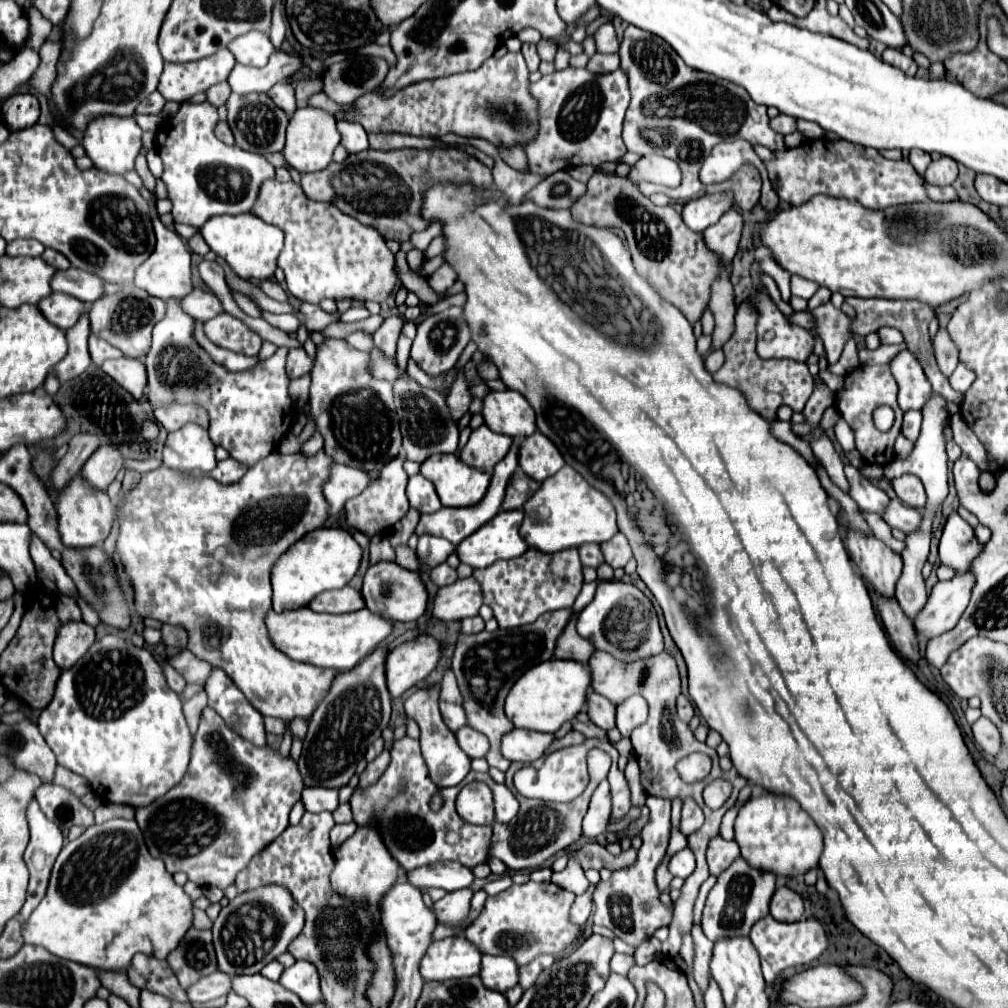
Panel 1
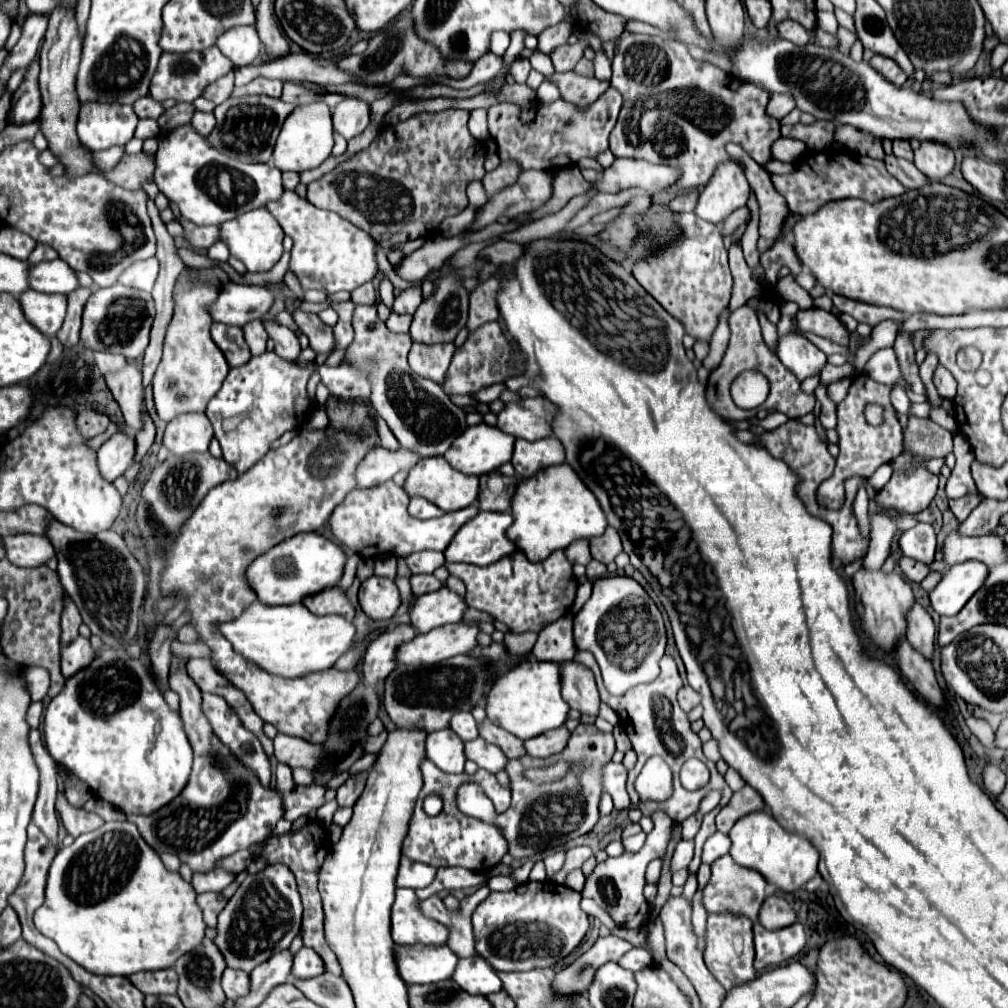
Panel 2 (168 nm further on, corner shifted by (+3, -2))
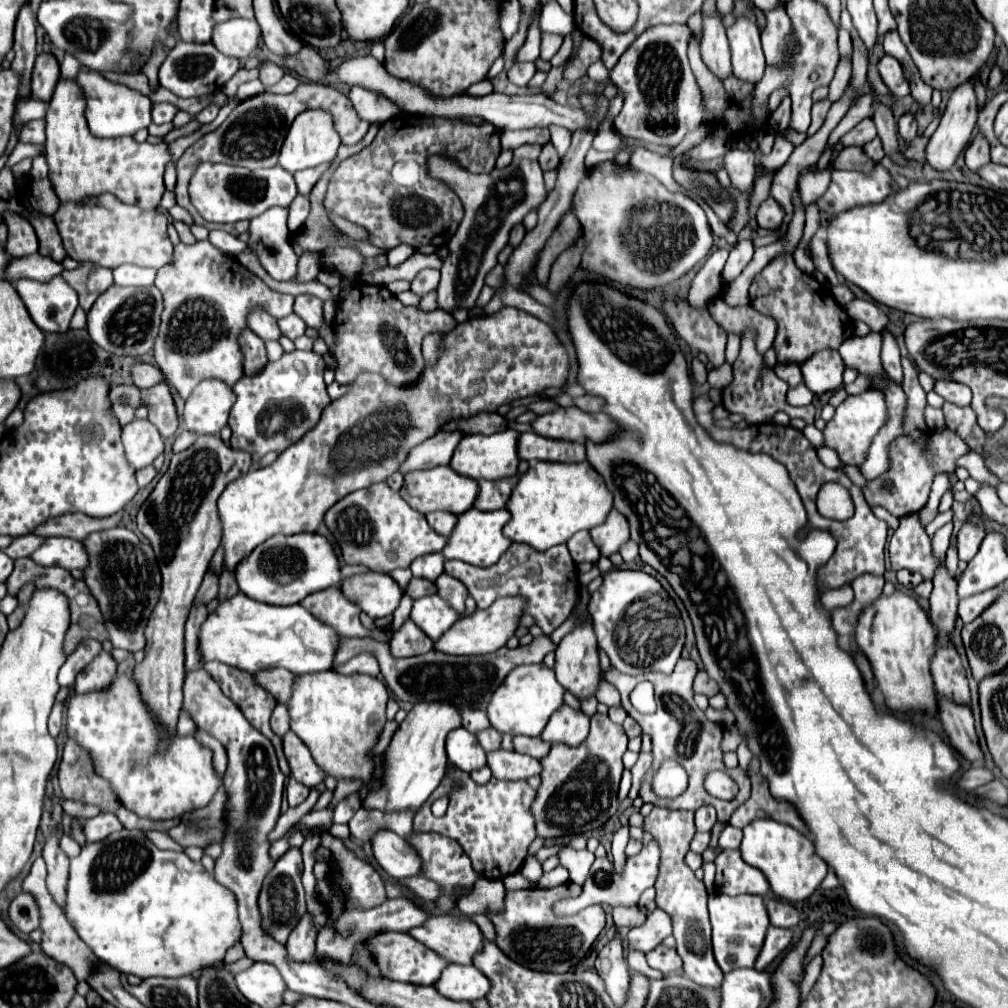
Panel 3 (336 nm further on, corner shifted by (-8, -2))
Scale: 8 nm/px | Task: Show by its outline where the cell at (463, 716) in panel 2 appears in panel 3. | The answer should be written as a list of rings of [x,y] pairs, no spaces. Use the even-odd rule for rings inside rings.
[[[486,729],[484,733],[478,733],[476,735],[480,745],[484,747],[484,751],[498,751],[500,745],[502,745],[502,733],[498,733],[496,729]]]

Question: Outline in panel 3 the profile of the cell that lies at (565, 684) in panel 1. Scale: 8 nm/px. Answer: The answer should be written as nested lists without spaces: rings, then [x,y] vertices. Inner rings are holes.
[[[522,665],[508,673],[502,685],[494,691],[488,703],[488,719],[490,725],[508,735],[528,735],[536,737],[542,733],[544,725],[548,723],[550,715],[564,703],[564,687],[556,681],[556,675],[546,665]]]

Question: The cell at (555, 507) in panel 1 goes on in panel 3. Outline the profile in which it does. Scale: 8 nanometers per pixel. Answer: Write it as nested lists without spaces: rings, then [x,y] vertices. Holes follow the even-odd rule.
[[[532,463],[526,473],[520,475],[506,509],[510,511],[510,521],[504,525],[502,533],[510,541],[526,543],[536,551],[546,551],[554,545],[566,543],[576,531],[592,529],[604,521],[612,509],[612,493],[608,491],[602,475],[588,463]]]

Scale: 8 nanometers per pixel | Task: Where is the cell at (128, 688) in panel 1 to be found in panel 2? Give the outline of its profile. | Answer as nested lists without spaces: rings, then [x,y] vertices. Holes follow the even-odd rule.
[[[109,647],[97,653],[91,665],[65,679],[61,693],[53,697],[45,709],[43,741],[59,765],[85,781],[99,799],[119,807],[125,815],[149,815],[167,805],[185,787],[193,765],[193,751],[183,731],[179,711],[173,711],[163,699],[163,691],[155,683],[151,667],[131,657],[123,647]]]

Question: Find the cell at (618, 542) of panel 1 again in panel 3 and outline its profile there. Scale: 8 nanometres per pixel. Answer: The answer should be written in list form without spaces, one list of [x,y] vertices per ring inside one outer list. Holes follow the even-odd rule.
[[[612,509],[604,523],[590,529],[590,535],[596,547],[600,549],[600,553],[610,557],[612,553],[620,549],[622,543],[630,539],[630,525],[628,525],[628,519],[620,511]]]

